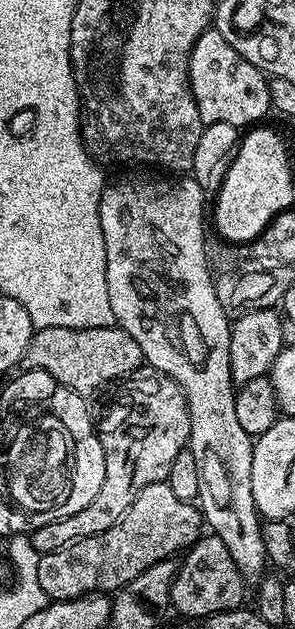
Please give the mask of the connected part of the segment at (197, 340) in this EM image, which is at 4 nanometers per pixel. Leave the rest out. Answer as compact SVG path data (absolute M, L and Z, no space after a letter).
M165 177L169 179L129 179L126 183L113 183L104 188L99 201L99 221L103 225L101 244L107 245L107 297L111 297L111 313L116 326L123 328L135 341L139 341L142 360L149 363L154 372L171 377L179 385L179 389L185 395L189 420L191 421L191 433L187 449L195 457L195 465L199 465L199 510L204 526L212 534L218 535L227 545L227 553L231 553L231 561L235 561L235 567L245 579L246 584L260 584L267 571L267 556L265 554L265 542L261 532L263 520L257 513L255 497L251 497L251 457L253 456L254 436L247 434L241 426L235 413L235 397L237 396L235 384L232 379L231 361L229 360L229 346L231 345L231 319L226 315L223 305L219 305L219 297L215 293L215 275L209 272L209 255L205 252L205 223L207 227L207 193L194 181L192 177Z

